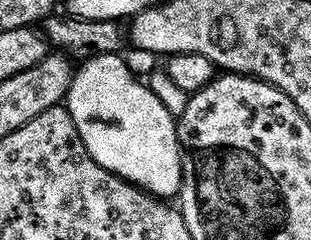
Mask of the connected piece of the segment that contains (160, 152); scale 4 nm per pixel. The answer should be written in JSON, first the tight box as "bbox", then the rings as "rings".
{"bbox":[66,53,182,198],"rings":[[[111,53],[81,60],[72,74],[66,107],[74,119],[74,127],[78,127],[78,135],[86,151],[102,168],[139,185],[154,197],[175,198],[179,194],[182,179],[182,146],[176,138],[177,118],[166,111],[166,107],[162,107],[158,95],[154,95],[154,91],[150,91],[143,80],[135,81],[132,78],[132,73],[122,58],[123,56]]]}

